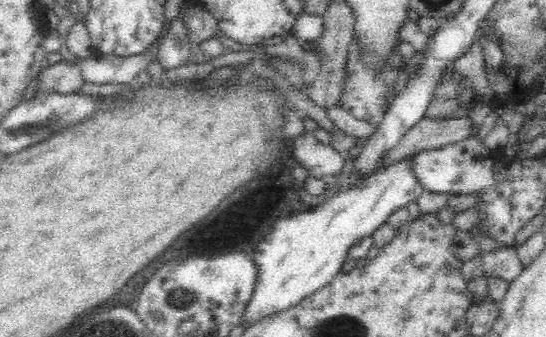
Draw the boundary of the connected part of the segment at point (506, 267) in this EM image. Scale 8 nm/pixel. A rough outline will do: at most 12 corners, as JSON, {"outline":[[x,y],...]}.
{"outline":[[516,246],[480,252],[484,276],[511,282],[523,270]]}

